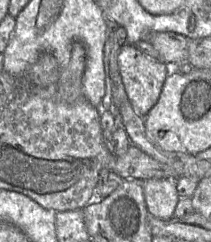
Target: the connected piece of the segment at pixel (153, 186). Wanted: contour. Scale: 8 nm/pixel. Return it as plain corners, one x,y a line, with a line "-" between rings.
148,179
143,185
145,202
150,214
162,220
173,218
180,199
173,179

